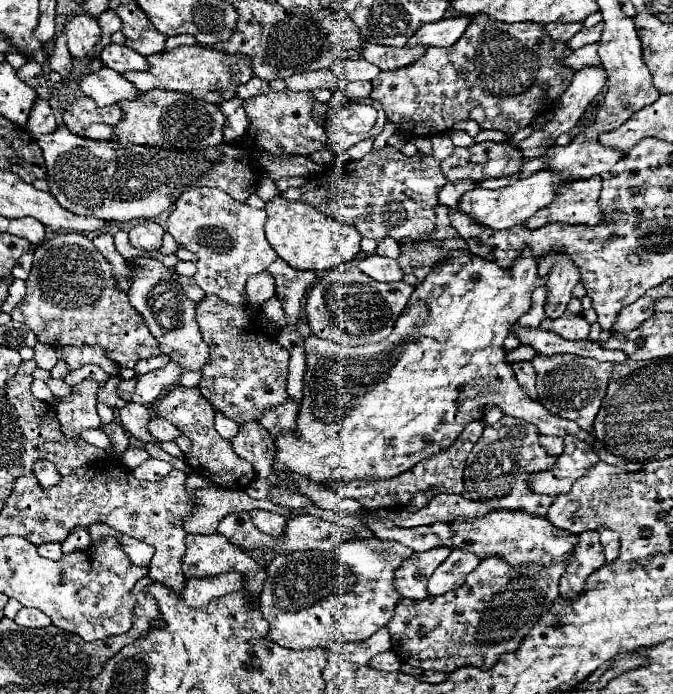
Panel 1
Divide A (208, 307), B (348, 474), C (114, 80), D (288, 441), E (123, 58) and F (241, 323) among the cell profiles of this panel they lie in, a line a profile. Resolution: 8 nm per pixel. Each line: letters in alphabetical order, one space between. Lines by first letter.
A F
B D
C
E

